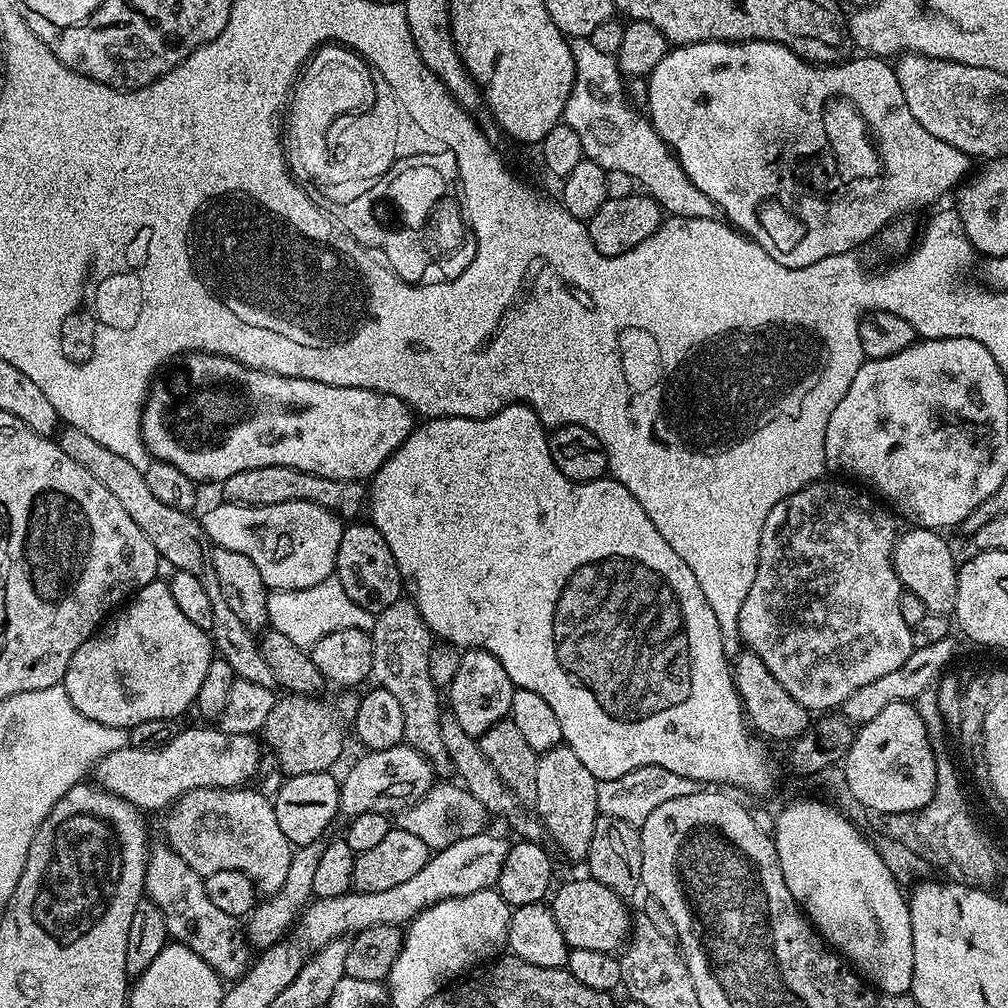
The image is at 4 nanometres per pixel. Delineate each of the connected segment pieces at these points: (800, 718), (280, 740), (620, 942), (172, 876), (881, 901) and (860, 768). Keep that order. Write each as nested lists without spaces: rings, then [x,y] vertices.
[[[747,650],[741,651],[735,657],[732,669],[736,692],[744,706],[745,715],[755,731],[757,728],[768,738],[788,740],[787,742],[795,741],[797,737],[806,733],[812,722],[808,709],[795,702],[756,654]]]
[[[284,694],[277,699],[262,729],[262,740],[272,751],[285,777],[335,769],[344,752],[344,724],[315,695]]]
[[[591,878],[583,879],[572,880],[560,889],[555,889],[556,897],[554,892],[550,900],[554,922],[558,922],[558,930],[562,930],[562,938],[566,938],[569,949],[619,953],[625,946],[633,922],[630,911],[624,905],[627,903],[617,892],[602,886],[602,882]]]
[[[160,842],[157,848],[155,845],[149,851],[144,891],[147,899],[152,900],[158,910],[162,910],[169,937],[204,959],[221,980],[235,982],[244,975],[249,963],[247,954],[240,949],[242,932],[238,927],[237,917],[226,914],[226,910],[218,910],[218,906],[210,902],[204,881],[205,877],[192,870],[167,843]]]
[[[796,800],[786,805],[774,831],[782,878],[813,928],[871,987],[886,996],[903,996],[911,993],[914,978],[912,923],[906,892],[883,862],[877,845],[870,844],[856,828],[859,827],[847,815],[816,800]]]
[[[890,702],[870,722],[856,728],[856,737],[844,756],[842,767],[849,790],[862,807],[869,813],[889,816],[913,812],[930,802],[936,785],[936,761],[914,704]]]

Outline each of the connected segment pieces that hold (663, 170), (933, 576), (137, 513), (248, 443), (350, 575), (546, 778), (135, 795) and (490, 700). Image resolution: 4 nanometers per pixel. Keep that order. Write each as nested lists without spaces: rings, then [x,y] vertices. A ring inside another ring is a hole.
[[[573,37],[569,41],[569,55],[574,58],[574,86],[562,120],[581,140],[585,159],[594,161],[609,173],[630,176],[646,186],[649,196],[659,202],[661,211],[668,216],[719,219],[720,208],[693,186],[671,149],[652,128],[651,121],[642,118],[641,121],[636,110],[628,105],[624,78],[615,57],[598,55],[587,37]]]
[[[931,528],[907,529],[909,532],[899,537],[892,551],[892,565],[903,591],[914,594],[923,602],[928,612],[948,616],[956,611],[956,591],[958,590],[958,560],[952,557],[952,548],[943,540],[939,531]]]
[[[68,426],[65,429],[65,432],[61,431],[58,436],[60,449],[70,454],[70,458],[74,458],[78,466],[86,466],[86,470],[90,470],[90,474],[94,474],[94,478],[98,478],[98,482],[102,482],[102,486],[106,486],[106,490],[110,490],[114,498],[118,498],[118,503],[126,509],[126,514],[134,518],[138,530],[142,530],[142,534],[150,538],[150,546],[154,546],[165,565],[173,564],[171,567],[175,571],[194,574],[194,578],[198,578],[198,583],[205,588],[206,595],[210,597],[210,607],[214,609],[214,626],[210,635],[219,659],[230,662],[230,670],[234,670],[238,680],[258,682],[258,686],[272,688],[276,680],[260,653],[257,637],[244,625],[242,618],[234,614],[230,602],[226,602],[226,594],[222,594],[222,582],[218,582],[218,574],[212,561],[214,545],[208,539],[203,523],[197,517],[195,520],[192,512],[174,510],[172,506],[166,506],[159,501],[150,486],[146,486],[144,473],[138,470],[138,466],[126,462],[122,454],[106,450],[102,442],[94,442],[94,438],[90,438],[90,434],[80,428]]]
[[[189,352],[179,361],[179,364],[180,368],[174,369],[169,374],[168,380],[162,381],[161,384],[160,381],[153,383],[144,401],[140,433],[152,460],[170,462],[170,466],[178,466],[178,470],[182,470],[186,478],[197,482],[203,482],[203,480],[222,482],[230,478],[230,474],[239,474],[242,470],[258,470],[258,466],[290,466],[303,472],[313,472],[322,478],[364,482],[375,476],[376,471],[392,457],[394,450],[398,450],[398,446],[406,442],[406,438],[414,427],[414,413],[408,404],[385,392],[350,386],[330,386],[326,382],[314,382],[306,378],[290,378],[282,374],[263,372],[257,368],[248,368],[244,364],[239,364],[237,360],[232,360],[228,356],[220,356],[217,352]]]
[[[360,522],[349,523],[342,534],[334,576],[342,582],[342,590],[346,590],[346,594],[350,594],[354,602],[358,602],[358,606],[375,614],[386,610],[386,606],[401,599],[400,571],[390,546],[386,546],[386,538],[382,538],[376,525],[371,522],[356,523]]]
[[[561,742],[549,752],[539,753],[536,762],[536,790],[534,812],[544,825],[547,839],[560,847],[560,852],[568,860],[587,861],[590,838],[594,838],[594,822],[601,815],[596,791],[597,780],[582,763],[582,758]]]
[[[216,726],[204,727],[208,728],[177,731],[169,744],[154,750],[129,746],[114,750],[114,754],[106,754],[106,758],[94,766],[95,783],[145,813],[167,809],[180,796],[195,788],[239,788],[247,785],[247,780],[260,764],[261,741],[255,735],[226,734]]]
[[[469,648],[461,655],[458,662],[458,674],[454,674],[454,682],[446,689],[446,704],[450,714],[466,730],[466,734],[479,738],[498,722],[509,719],[512,711],[512,699],[516,693],[510,674],[502,670],[502,662],[481,648]]]

